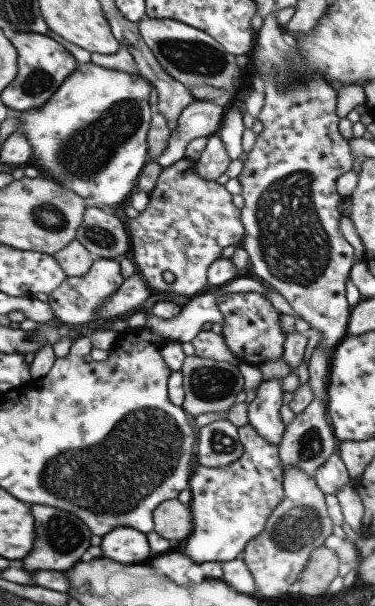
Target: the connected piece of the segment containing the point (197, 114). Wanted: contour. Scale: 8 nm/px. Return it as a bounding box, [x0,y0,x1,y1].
[155,100,227,167]

